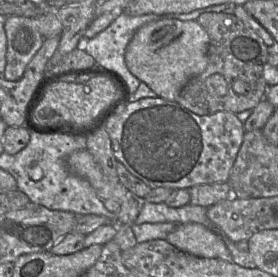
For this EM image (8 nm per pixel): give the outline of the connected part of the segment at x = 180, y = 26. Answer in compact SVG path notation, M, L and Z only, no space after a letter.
M157 20L143 25L134 34L126 48L125 63L128 70L157 96L177 101L187 82L206 69L208 46L209 36L197 20Z

